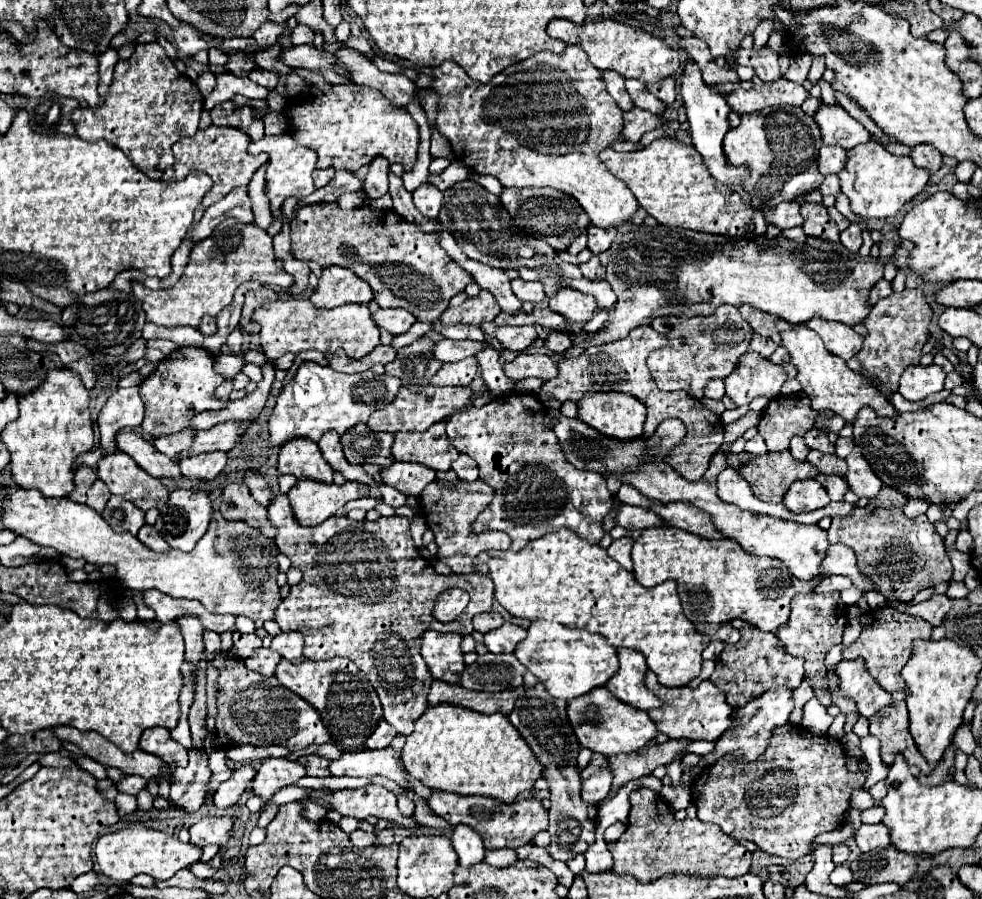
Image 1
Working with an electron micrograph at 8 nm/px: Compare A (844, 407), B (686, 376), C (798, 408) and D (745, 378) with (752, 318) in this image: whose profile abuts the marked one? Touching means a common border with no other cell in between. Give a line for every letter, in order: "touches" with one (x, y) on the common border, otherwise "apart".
A: touches (787, 330)
B: touches (745, 320)
C: apart
D: apart

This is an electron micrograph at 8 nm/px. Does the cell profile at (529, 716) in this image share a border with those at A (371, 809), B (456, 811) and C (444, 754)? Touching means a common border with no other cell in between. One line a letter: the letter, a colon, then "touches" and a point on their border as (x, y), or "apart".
A: apart
B: touches (548, 820)
C: touches (527, 745)

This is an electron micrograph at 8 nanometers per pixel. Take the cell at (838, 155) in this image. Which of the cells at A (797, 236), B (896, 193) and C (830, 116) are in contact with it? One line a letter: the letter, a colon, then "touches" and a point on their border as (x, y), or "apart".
A: apart
B: touches (845, 163)
C: touches (836, 143)

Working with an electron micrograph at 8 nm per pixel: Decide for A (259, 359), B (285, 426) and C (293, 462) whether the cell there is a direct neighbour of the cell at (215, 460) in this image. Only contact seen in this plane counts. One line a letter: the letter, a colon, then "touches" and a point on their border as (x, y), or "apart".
A: apart
B: apart
C: apart

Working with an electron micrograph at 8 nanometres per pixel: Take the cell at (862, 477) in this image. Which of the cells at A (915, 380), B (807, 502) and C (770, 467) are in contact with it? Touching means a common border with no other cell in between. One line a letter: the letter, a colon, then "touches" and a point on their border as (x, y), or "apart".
A: apart
B: apart
C: apart

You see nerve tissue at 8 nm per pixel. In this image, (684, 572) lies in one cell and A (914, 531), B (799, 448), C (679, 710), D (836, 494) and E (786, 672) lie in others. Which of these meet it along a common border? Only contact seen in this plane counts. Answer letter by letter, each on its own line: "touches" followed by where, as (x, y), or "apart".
A: touches (857, 562)
B: apart
C: apart
D: apart
E: touches (752, 625)

